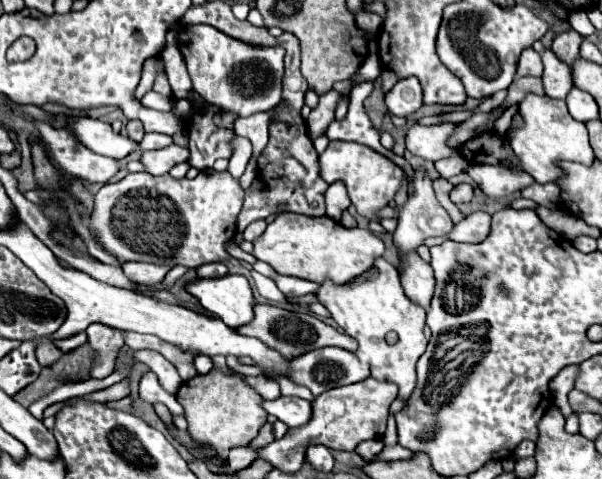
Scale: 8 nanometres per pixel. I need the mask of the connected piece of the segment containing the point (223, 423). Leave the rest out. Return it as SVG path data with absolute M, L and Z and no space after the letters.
M213 368L209 374L197 374L177 390L177 400L185 408L191 440L199 448L209 446L221 459L226 459L229 450L235 446L247 446L267 422L267 412L261 408L265 400L245 382L243 374L237 372L221 372L219 368Z

